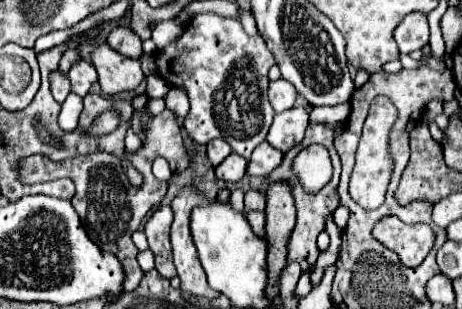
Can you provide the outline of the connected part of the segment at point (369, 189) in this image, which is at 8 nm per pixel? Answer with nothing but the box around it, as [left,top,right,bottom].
[349,97,397,209]

